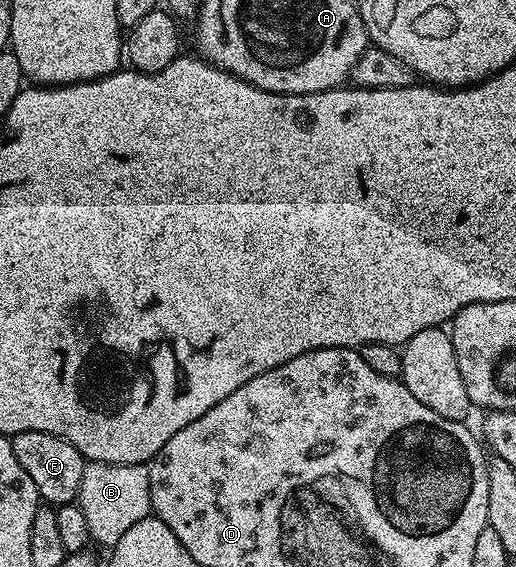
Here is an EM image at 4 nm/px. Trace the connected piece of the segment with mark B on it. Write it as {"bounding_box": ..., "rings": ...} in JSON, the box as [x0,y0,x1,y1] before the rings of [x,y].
{"bounding_box":[76,461,151,547],"rings":[[[102,461],[88,462],[83,471],[83,479],[79,479],[76,505],[83,511],[87,518],[90,538],[106,547],[112,547],[123,539],[123,535],[130,527],[135,527],[139,519],[150,516],[151,513],[151,487],[149,486],[149,466],[120,465],[119,463],[103,463]]]}

